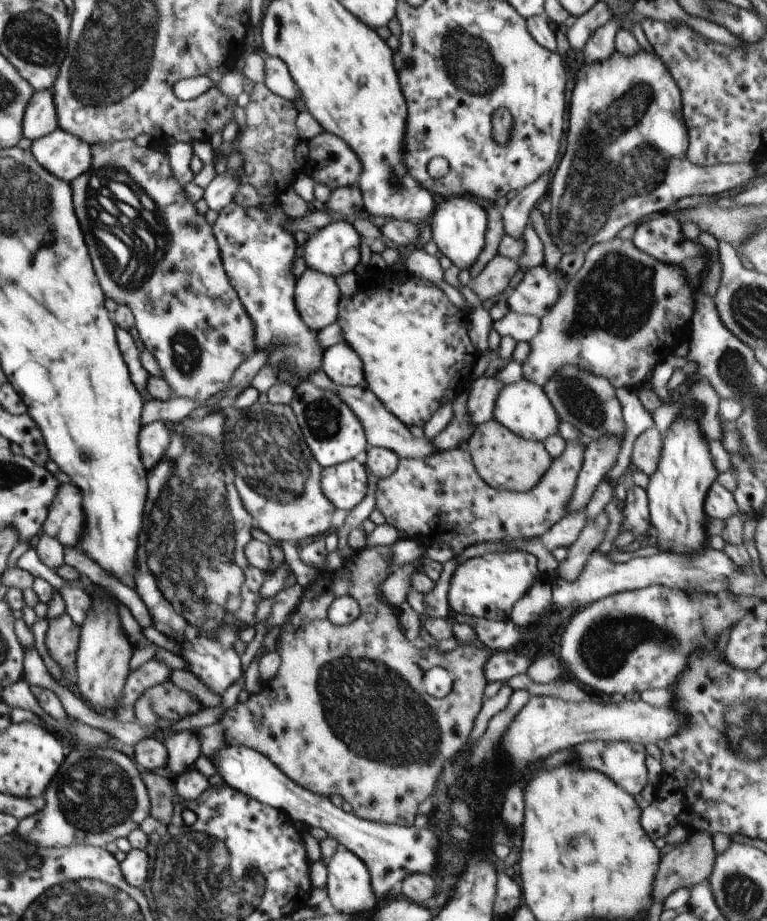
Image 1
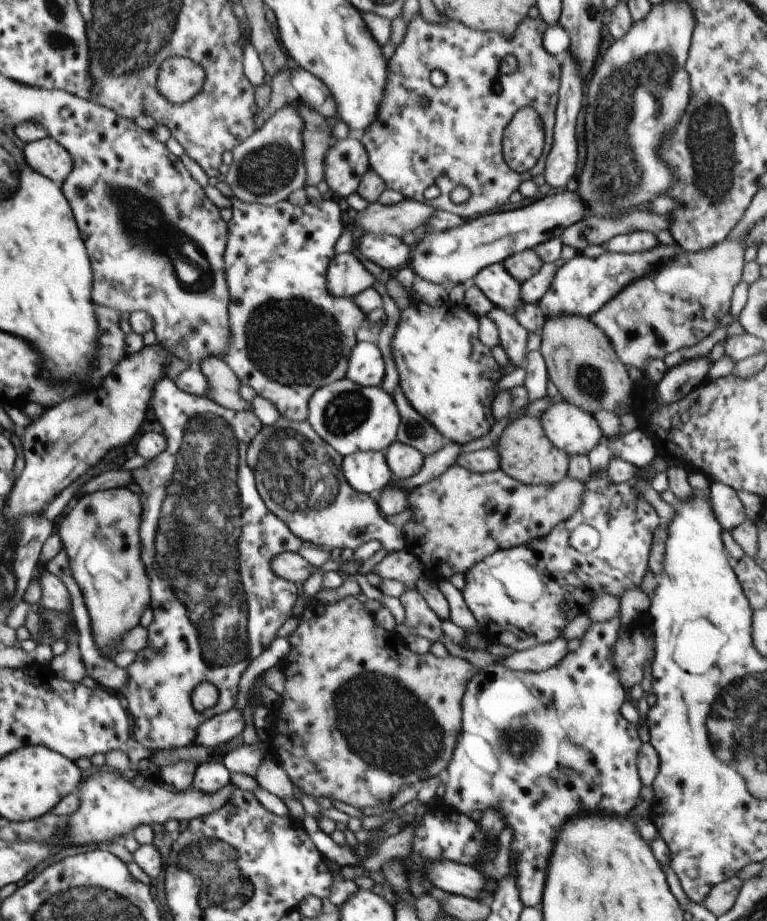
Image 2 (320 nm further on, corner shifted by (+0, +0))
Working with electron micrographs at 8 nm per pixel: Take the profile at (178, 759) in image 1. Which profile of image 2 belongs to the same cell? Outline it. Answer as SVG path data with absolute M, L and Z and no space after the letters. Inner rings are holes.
M230 709L203 722L198 727L197 740L194 744L221 747L232 739L241 738L242 730L244 730L242 710Z

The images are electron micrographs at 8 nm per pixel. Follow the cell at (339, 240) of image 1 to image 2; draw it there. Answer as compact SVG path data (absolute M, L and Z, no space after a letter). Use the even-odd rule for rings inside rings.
M364 233L359 242L359 257L375 262L384 271L396 271L412 258L412 247L406 245L401 237L389 234Z

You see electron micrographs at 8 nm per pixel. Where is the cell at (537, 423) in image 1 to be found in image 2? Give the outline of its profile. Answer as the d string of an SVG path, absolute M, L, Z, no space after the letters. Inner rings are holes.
M562 399L540 418L550 442L570 456L587 455L603 437L594 414Z

